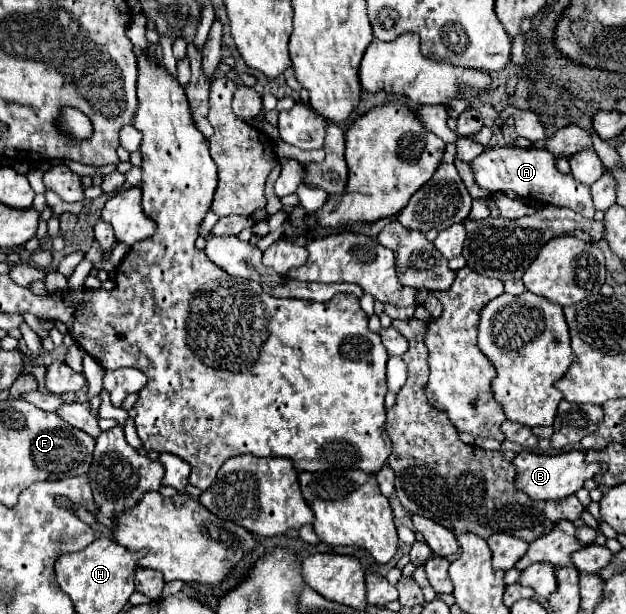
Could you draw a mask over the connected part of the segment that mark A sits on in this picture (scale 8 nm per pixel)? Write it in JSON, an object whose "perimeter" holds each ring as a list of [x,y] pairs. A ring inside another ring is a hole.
{"perimeter":[[[494,147],[486,149],[482,155],[470,161],[474,171],[474,179],[482,189],[490,193],[516,193],[526,199],[536,199],[538,203],[568,207],[580,213],[586,219],[594,217],[594,203],[590,195],[590,187],[576,183],[572,175],[564,175],[556,169],[556,159],[548,155],[544,149],[522,149],[522,147]]]}

